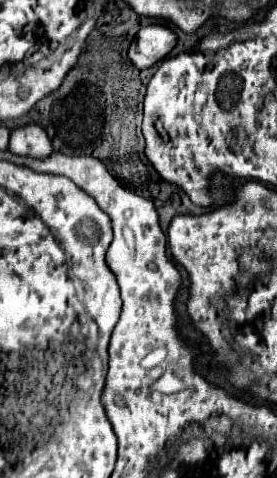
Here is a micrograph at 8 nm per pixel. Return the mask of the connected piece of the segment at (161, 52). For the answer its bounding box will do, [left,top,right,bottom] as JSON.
[128,24,178,70]

